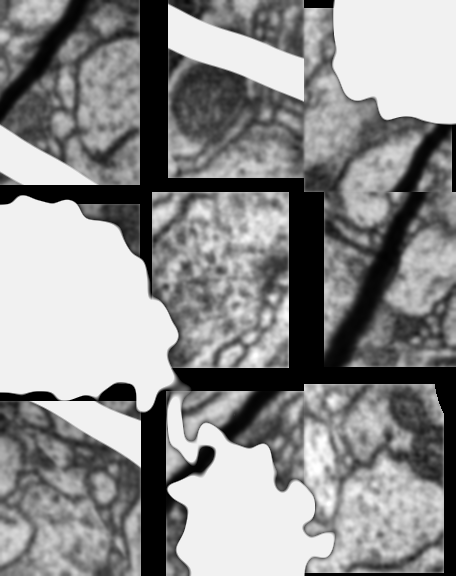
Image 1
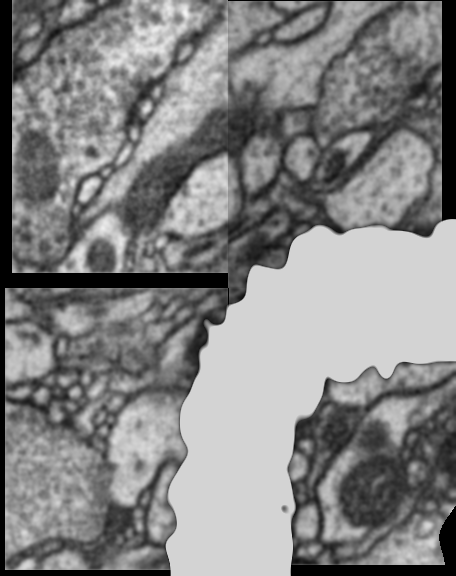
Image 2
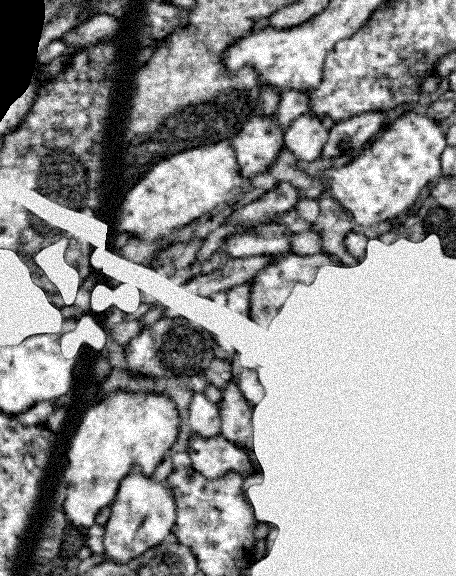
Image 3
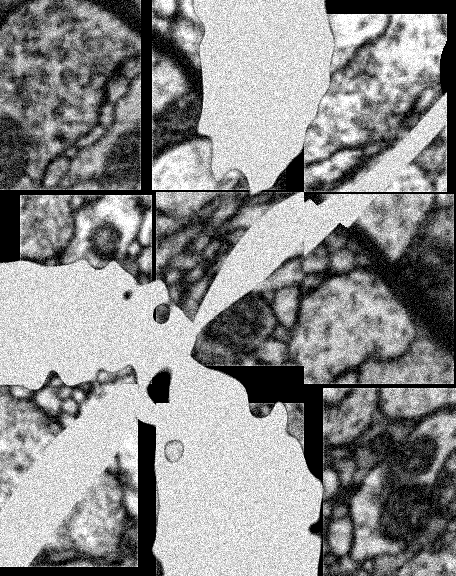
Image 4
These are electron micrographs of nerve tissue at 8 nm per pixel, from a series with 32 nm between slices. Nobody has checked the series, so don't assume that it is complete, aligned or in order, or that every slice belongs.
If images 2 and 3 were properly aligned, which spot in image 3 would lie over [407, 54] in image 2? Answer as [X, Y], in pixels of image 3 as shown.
[414, 39]

